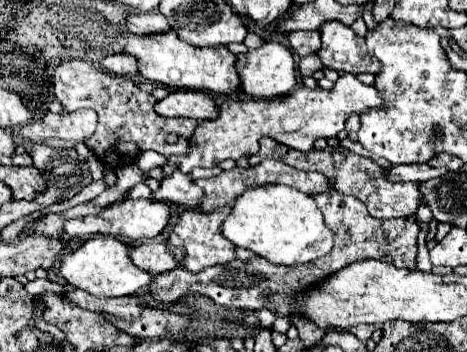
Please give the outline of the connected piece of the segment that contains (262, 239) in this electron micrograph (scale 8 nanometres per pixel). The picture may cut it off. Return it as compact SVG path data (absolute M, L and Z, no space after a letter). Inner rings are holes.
M263 185L255 189L247 189L243 195L237 197L237 203L231 211L231 215L223 221L223 235L233 241L237 247L249 249L255 255L265 257L271 263L277 265L299 265L315 261L323 255L327 255L333 249L333 231L327 229L323 215L319 207L315 205L311 195L305 195L297 189L285 187L285 185Z

